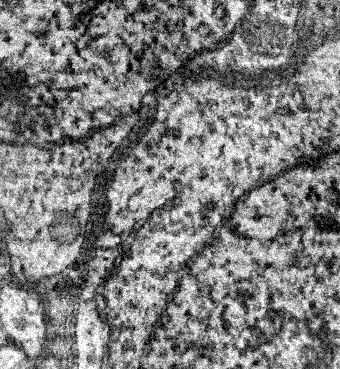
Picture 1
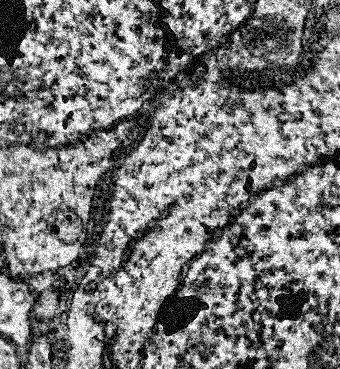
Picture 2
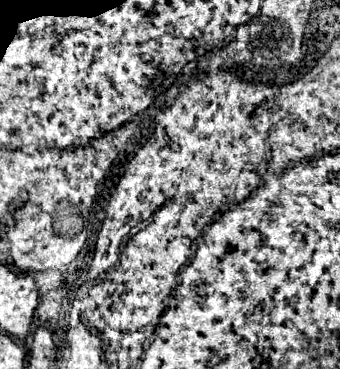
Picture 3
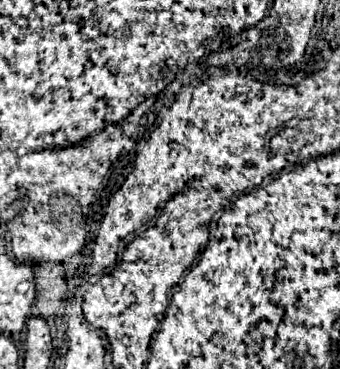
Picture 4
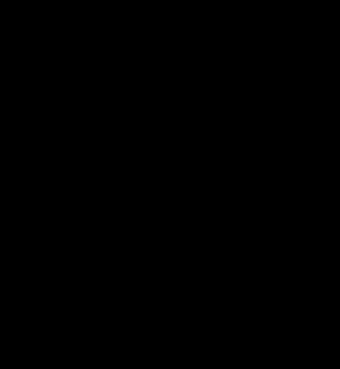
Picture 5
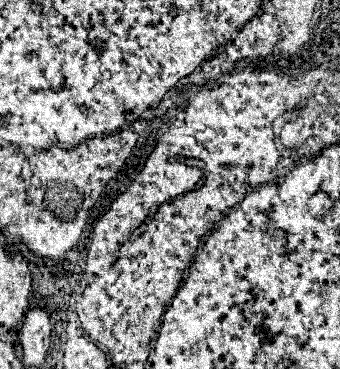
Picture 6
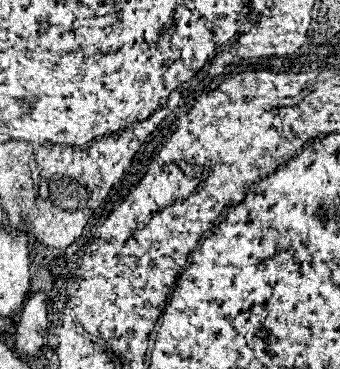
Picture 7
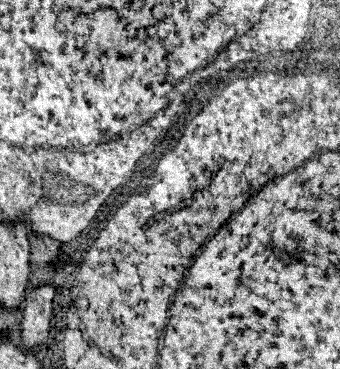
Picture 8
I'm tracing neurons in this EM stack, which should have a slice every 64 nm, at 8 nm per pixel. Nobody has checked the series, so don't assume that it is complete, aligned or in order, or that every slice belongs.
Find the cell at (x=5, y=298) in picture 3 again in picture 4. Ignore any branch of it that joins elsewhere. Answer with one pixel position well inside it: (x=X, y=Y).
(x=14, y=290)

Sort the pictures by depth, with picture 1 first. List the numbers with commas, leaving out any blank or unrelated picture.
1, 2, 3, 4, 6, 7, 8

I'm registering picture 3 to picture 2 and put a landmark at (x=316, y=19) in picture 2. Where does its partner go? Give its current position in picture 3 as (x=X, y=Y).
(x=314, y=19)

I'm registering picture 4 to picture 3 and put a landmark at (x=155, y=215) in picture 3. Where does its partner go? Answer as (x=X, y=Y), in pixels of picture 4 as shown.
(x=161, y=212)

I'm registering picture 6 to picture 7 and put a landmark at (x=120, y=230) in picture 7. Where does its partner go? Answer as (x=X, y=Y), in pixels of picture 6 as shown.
(x=122, y=228)

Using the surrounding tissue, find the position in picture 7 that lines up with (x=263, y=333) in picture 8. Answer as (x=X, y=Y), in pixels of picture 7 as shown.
(x=257, y=338)

